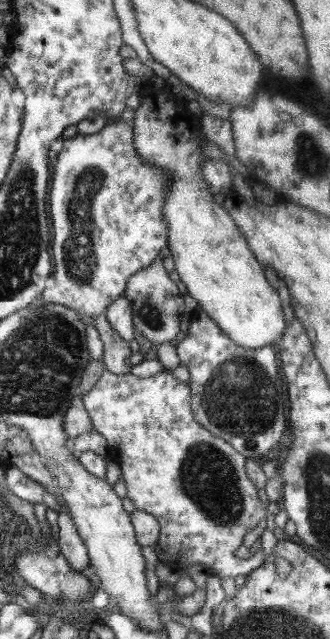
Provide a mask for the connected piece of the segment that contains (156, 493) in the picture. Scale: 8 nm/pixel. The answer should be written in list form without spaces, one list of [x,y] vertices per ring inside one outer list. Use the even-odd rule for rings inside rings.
[[[105,370],[97,384],[80,396],[93,421],[94,430],[106,438],[109,447],[114,446],[117,450],[126,483],[126,496],[137,510],[154,515],[159,522],[161,533],[154,548],[163,565],[185,569],[202,563],[209,575],[217,575],[222,581],[228,577],[250,575],[264,563],[266,555],[262,550],[248,559],[235,557],[235,551],[243,545],[243,535],[267,517],[257,497],[257,487],[247,477],[247,457],[227,440],[198,423],[191,403],[193,392],[188,382],[177,381],[171,372],[165,370],[148,378],[139,378],[131,373],[116,375]]]

